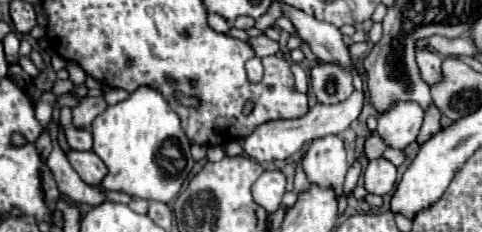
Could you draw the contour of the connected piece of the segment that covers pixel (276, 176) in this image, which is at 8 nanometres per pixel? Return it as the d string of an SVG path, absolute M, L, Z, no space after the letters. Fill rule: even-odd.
M266 170L254 184L252 184L252 198L256 204L260 204L264 210L274 212L280 206L280 200L284 196L286 178L280 170Z

